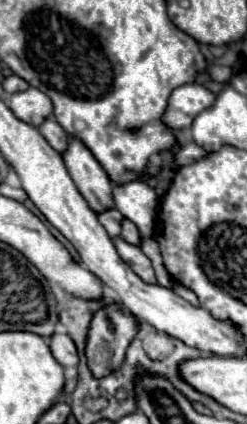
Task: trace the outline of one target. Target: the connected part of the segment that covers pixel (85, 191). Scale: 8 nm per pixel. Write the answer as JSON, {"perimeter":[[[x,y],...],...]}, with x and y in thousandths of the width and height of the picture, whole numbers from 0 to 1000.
{"perimeter":[[[279,323],[279,351],[255,361],[255,380],[312,446],[385,502],[457,493],[457,432],[417,394],[368,366],[368,356],[304,323]]]}

